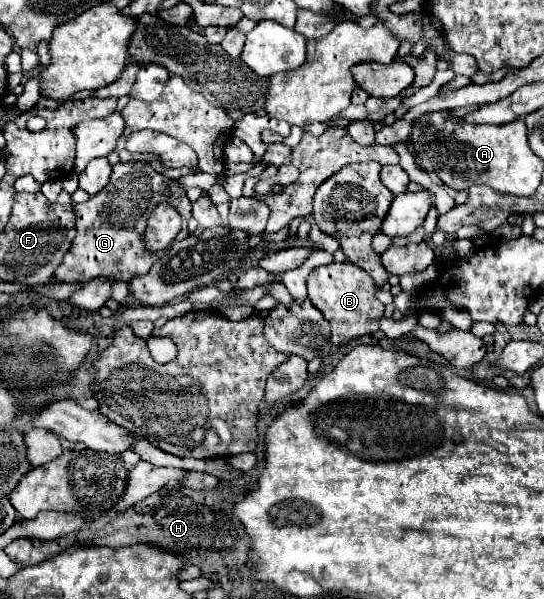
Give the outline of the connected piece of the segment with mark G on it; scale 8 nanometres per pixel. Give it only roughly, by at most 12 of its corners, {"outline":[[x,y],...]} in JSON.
{"outline":[[145,160],[117,162],[75,204],[59,282],[129,282],[159,258],[141,234],[159,202],[191,200]]}

